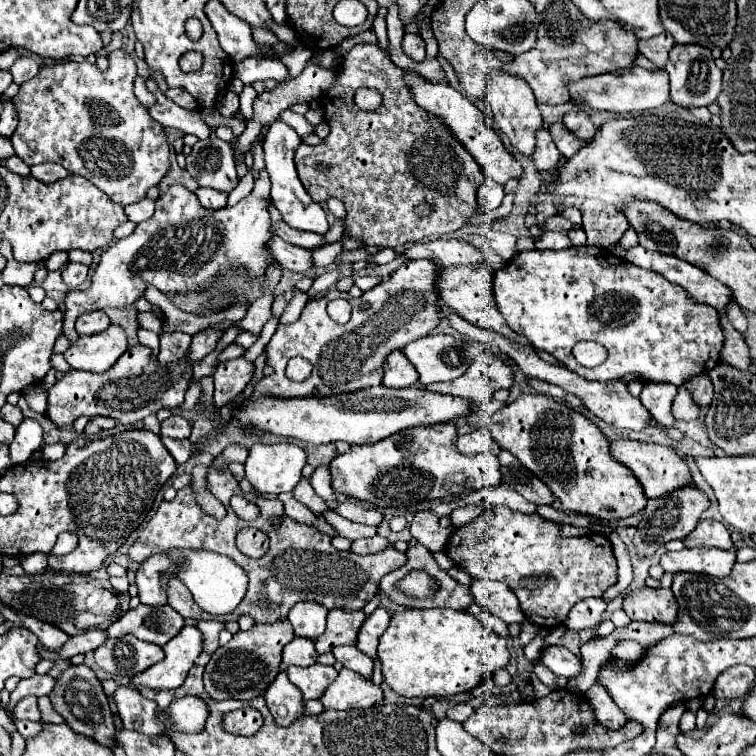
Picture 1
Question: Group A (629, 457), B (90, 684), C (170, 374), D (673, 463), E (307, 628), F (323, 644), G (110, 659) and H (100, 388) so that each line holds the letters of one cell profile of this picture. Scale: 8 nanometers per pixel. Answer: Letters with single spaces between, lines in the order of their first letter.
A D
B
C H
E
F
G

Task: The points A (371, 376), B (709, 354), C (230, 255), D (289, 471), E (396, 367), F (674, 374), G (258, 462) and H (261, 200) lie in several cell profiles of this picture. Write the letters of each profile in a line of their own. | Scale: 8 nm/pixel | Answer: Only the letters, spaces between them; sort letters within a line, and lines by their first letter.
A
B F
C H
D G
E

